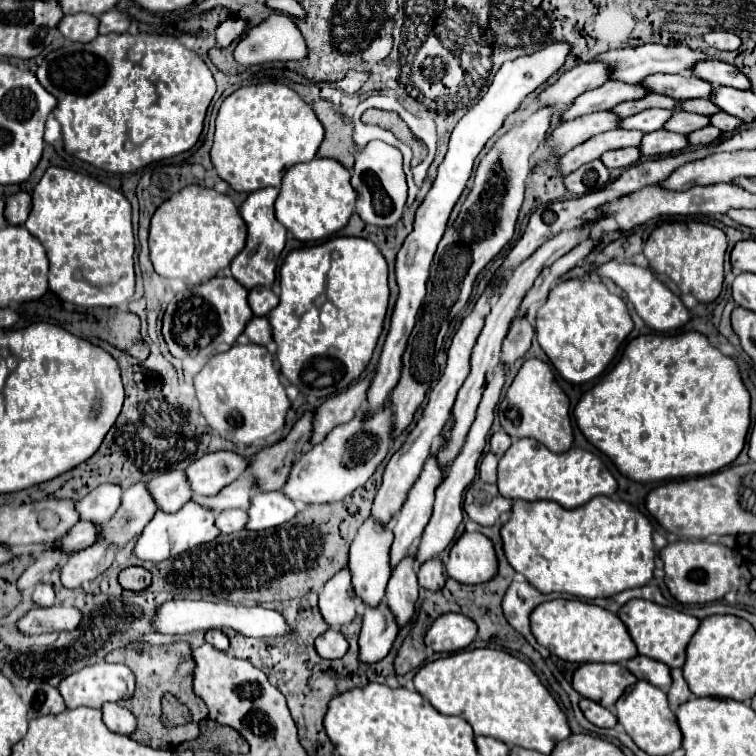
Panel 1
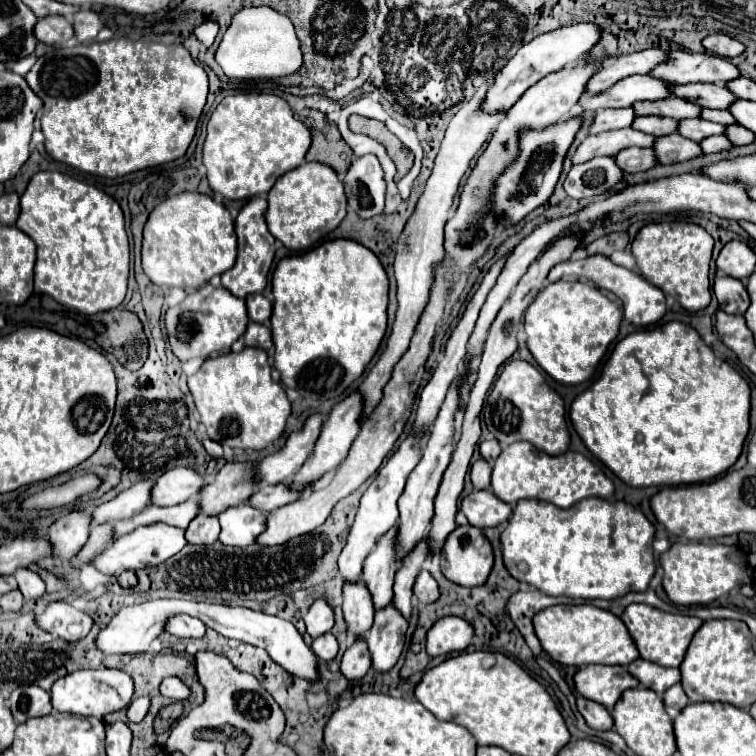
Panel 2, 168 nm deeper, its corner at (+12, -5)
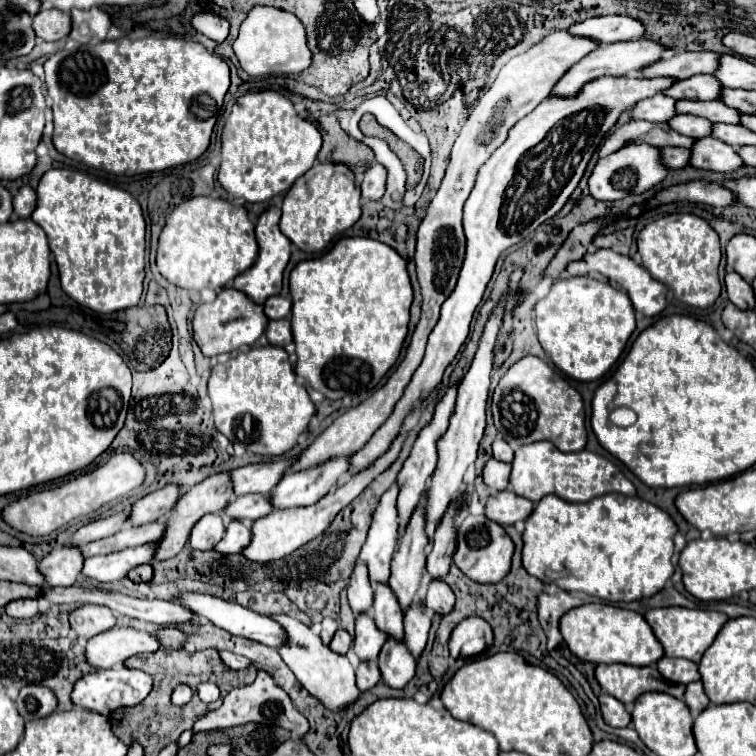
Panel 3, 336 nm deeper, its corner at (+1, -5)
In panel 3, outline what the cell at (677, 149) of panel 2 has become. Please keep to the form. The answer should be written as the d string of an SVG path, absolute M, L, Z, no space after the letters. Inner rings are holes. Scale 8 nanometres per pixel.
M701 138L693 146L691 166L713 172L733 172L743 166L743 160L735 152L735 148L725 144L723 140Z

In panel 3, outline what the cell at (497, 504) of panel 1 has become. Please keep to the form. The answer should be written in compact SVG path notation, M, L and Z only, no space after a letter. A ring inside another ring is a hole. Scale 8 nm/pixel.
M509 490L491 494L485 508L485 516L501 526L515 524L517 520L527 520L531 512L533 512L533 502Z

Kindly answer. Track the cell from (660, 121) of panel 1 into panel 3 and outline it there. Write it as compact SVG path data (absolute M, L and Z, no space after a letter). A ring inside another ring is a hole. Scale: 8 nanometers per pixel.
M679 114L679 118L671 118L669 126L685 136L691 136L695 140L699 138L707 138L711 136L711 126L713 122L709 122L707 118L699 118L699 116L691 116L691 114Z

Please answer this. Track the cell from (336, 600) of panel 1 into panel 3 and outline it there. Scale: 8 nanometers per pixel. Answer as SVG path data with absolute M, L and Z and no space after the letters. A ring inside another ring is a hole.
M323 618L323 624L321 624L321 640L325 644L329 644L331 638L333 638L333 634L335 634L335 630L337 630L337 622L333 618Z

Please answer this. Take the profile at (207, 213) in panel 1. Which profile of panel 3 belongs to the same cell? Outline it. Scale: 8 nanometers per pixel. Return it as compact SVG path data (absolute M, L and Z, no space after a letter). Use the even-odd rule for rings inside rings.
M197 196L177 206L159 236L157 268L175 286L187 290L221 290L235 276L253 266L257 258L255 224L243 206L233 206L221 198Z

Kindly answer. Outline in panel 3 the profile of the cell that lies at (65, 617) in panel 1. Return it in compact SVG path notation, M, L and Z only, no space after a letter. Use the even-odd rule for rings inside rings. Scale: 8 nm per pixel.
M87 604L71 612L71 628L79 638L93 638L115 626L115 616L107 606Z

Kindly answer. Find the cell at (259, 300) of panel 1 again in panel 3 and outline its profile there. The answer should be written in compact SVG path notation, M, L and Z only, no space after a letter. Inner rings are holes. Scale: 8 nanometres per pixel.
M271 296L265 302L265 314L271 320L279 320L279 318L287 318L291 314L291 300L283 298L283 296Z

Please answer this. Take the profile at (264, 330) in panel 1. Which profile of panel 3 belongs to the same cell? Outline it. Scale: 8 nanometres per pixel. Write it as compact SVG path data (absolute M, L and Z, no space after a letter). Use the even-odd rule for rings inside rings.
M271 320L267 326L267 338L271 344L275 346L285 346L289 342L293 342L293 334L291 334L291 320Z

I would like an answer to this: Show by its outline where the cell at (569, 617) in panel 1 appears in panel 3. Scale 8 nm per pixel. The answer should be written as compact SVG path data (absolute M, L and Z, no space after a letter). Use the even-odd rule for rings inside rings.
M583 604L569 610L561 618L561 634L577 658L595 664L621 662L633 666L649 666L665 656L661 642L655 638L653 630L647 626L647 620L639 612L611 604Z

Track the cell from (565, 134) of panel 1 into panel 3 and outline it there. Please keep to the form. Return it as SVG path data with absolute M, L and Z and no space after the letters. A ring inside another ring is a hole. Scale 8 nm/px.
M657 94L653 98L641 100L633 110L631 116L635 120L649 120L649 122L667 122L673 116L677 116L675 112L675 98L669 98L665 94Z

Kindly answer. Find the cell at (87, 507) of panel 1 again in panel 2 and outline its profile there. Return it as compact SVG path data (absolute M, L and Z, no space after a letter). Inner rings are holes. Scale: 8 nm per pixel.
M86 508L72 510L64 516L60 516L50 528L48 538L54 546L54 556L70 560L76 556L76 552L86 544L88 530L92 524L92 514Z

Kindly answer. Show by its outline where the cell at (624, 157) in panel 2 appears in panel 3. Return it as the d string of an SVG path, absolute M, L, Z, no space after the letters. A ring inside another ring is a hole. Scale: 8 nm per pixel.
M661 148L661 158L669 168L685 168L691 160L691 150L687 148Z

